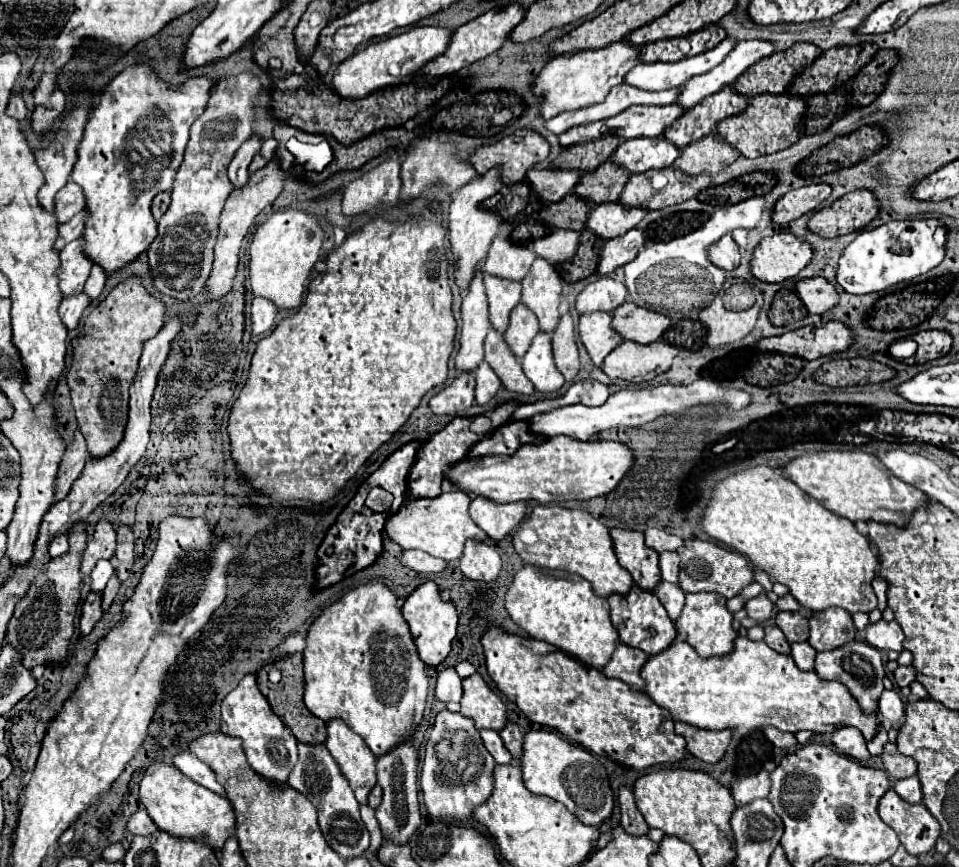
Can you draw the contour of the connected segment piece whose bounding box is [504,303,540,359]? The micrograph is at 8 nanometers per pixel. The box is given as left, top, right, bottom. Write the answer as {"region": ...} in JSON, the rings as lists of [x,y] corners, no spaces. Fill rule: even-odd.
{"region":[[[522,303],[516,305],[510,313],[510,325],[504,333],[504,341],[510,347],[510,351],[520,359],[528,351],[532,339],[538,335],[538,321],[534,321],[534,315],[530,315],[530,309],[526,309]]]}

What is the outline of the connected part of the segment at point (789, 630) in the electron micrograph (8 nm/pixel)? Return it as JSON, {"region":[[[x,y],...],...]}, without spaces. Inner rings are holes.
{"region":[[[780,611],[776,615],[776,625],[786,635],[788,643],[808,641],[808,619],[798,611]]]}

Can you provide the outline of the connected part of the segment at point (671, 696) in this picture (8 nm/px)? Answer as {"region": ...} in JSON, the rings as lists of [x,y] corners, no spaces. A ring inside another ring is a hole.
{"region":[[[738,637],[736,647],[732,655],[726,657],[700,657],[696,649],[676,639],[668,649],[662,653],[648,657],[646,665],[642,667],[642,677],[646,681],[646,695],[652,697],[662,709],[668,709],[674,721],[684,721],[702,729],[722,731],[722,729],[760,729],[764,725],[774,725],[780,731],[796,733],[800,729],[812,731],[812,733],[832,733],[838,727],[856,727],[862,731],[864,739],[870,741],[880,729],[880,719],[876,713],[864,713],[858,705],[858,701],[852,697],[848,687],[840,681],[824,681],[818,677],[818,673],[802,671],[796,667],[794,659],[790,655],[780,655],[774,649],[770,649],[764,641],[750,641],[748,637]]]}

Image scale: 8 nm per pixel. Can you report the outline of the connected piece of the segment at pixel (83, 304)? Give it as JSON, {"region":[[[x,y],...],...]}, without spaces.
{"region":[[[80,293],[76,297],[68,297],[68,299],[62,301],[62,305],[60,305],[60,319],[62,319],[62,323],[66,325],[68,331],[76,329],[76,323],[80,321],[80,317],[88,309],[88,305],[90,303],[88,303],[88,297],[84,293]]]}

